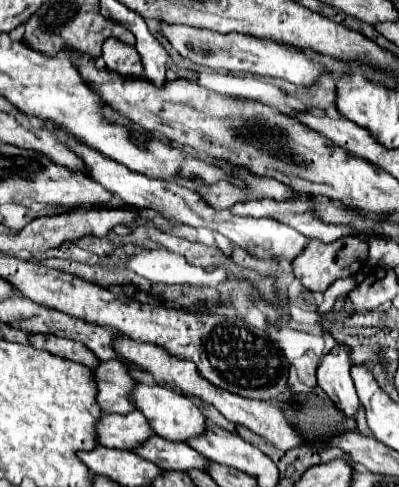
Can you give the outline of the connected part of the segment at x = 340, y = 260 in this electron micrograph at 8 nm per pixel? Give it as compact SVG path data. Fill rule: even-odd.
M341 237L339 241L331 241L331 243L311 239L305 251L293 261L293 273L307 291L325 291L335 279L359 273L361 267L365 265L367 251L369 251L367 243L357 237Z

